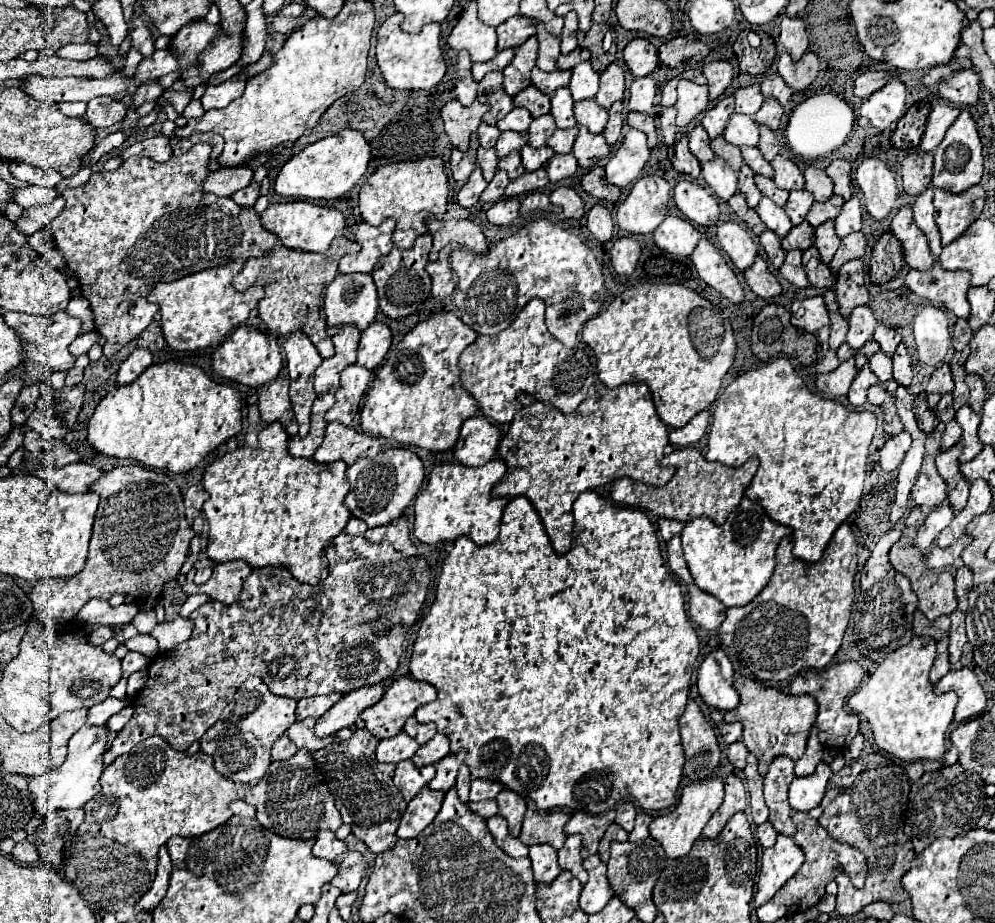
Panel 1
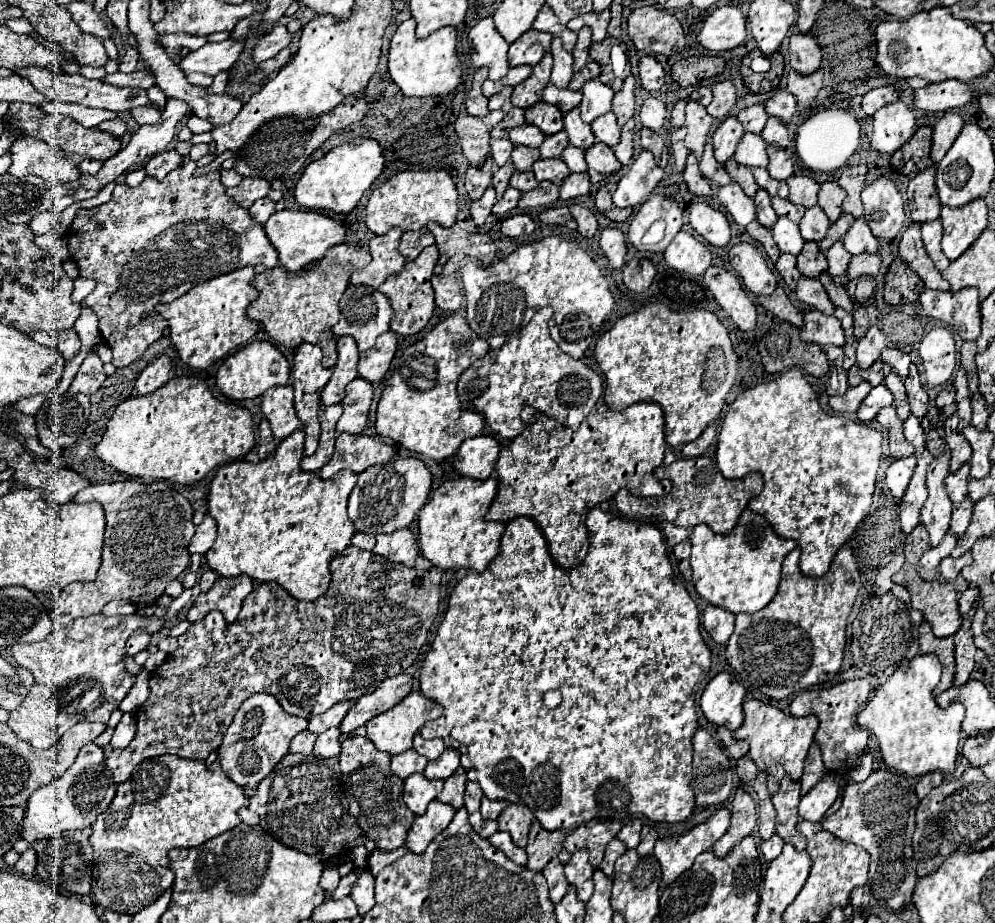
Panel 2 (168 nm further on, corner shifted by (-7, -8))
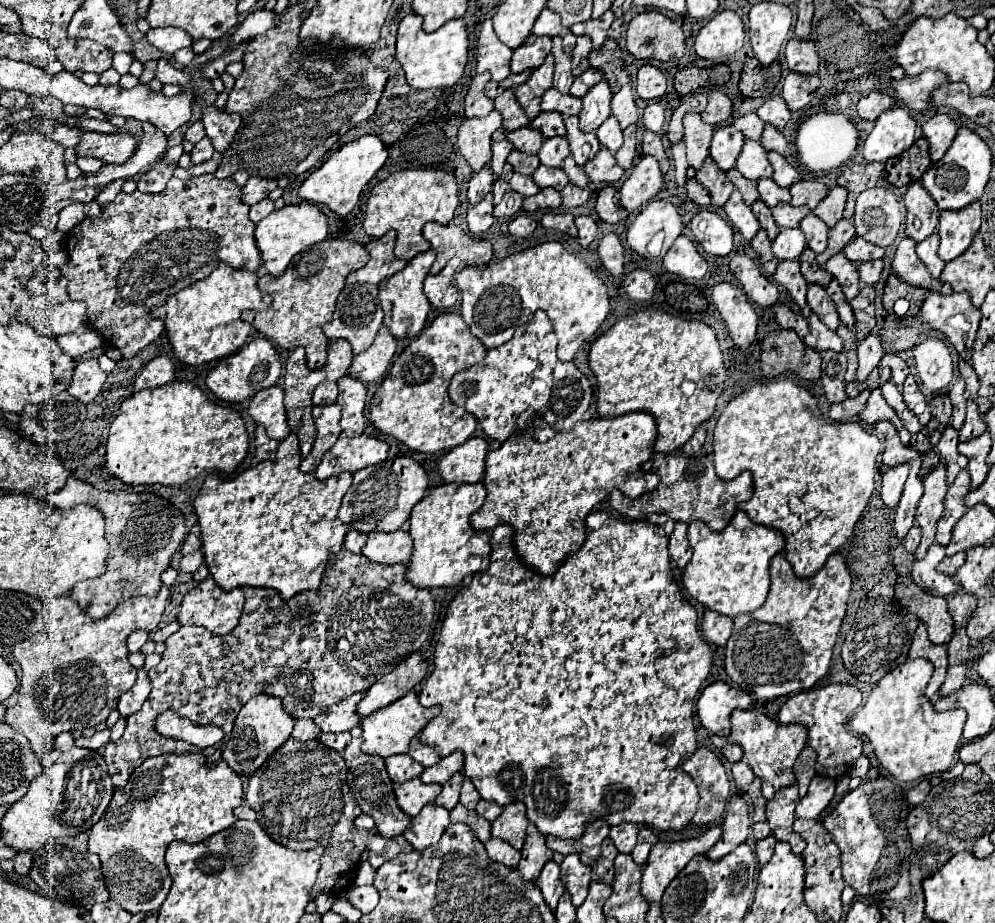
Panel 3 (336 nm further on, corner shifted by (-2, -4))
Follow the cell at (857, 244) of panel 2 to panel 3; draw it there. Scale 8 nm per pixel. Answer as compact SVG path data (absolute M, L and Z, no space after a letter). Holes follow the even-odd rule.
M857 235L857 237L853 237L853 239L847 243L847 247L843 249L843 253L845 253L845 257L847 257L849 261L859 263L859 261L881 259L885 251L883 251L879 245L873 245L873 243L869 243L869 241L865 241L863 237Z

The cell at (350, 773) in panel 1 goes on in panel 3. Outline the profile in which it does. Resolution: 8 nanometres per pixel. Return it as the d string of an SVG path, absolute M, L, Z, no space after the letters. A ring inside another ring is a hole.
M351 739L347 743L345 751L343 751L343 759L347 763L347 785L351 785L353 795L357 799L357 805L361 807L361 811L367 813L367 815L371 815L375 819L379 835L385 837L385 839L401 835L407 829L407 825L409 825L411 819L397 805L395 791L393 791L393 781L387 775L383 757L375 757L375 755L363 753L361 751L361 739Z

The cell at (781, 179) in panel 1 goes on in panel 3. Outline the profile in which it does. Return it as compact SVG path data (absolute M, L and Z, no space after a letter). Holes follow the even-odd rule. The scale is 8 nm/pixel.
M795 181L791 187L791 205L805 205L809 209L815 209L817 201L821 201L827 195L827 185L821 181Z

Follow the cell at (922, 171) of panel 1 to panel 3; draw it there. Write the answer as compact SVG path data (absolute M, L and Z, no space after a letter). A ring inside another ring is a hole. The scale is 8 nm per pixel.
M911 181L903 195L907 207L907 237L913 241L923 241L929 237L939 223L939 207L935 205L933 197L921 185L921 181Z

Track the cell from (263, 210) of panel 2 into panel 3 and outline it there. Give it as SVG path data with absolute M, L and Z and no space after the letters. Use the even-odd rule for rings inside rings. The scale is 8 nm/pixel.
M271 199L259 201L259 203L251 205L251 209L249 209L249 219L251 219L253 223L259 223L259 221L261 221L263 217L267 217L273 209L275 209L275 207L273 207L273 201L271 201Z

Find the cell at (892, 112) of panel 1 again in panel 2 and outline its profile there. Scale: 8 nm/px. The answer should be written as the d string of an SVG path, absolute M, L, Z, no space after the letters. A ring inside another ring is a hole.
M896 101L880 109L872 117L872 123L874 131L870 147L878 153L888 153L888 155L894 155L904 143L910 141L912 133L916 131L914 113L902 101Z

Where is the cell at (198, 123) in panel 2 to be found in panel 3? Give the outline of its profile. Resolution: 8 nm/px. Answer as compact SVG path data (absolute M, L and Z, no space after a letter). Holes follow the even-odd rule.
M195 121L189 125L189 129L185 131L185 139L191 141L191 143L197 143L199 139L205 137L205 129L203 129L203 123L201 121Z

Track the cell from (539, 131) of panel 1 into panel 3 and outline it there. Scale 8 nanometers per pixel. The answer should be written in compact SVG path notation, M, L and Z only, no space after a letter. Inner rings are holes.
M551 137L543 141L537 155L539 155L539 161L547 167L561 167L563 159L571 155L571 151L569 151L569 143L565 137Z

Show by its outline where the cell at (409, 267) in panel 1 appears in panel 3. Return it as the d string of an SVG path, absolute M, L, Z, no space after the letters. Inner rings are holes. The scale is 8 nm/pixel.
M433 249L419 253L405 265L405 269L401 269L393 277L387 277L379 283L379 299L381 299L383 313L385 313L383 325L391 331L391 335L395 335L395 337L417 337L423 331L429 307L431 307L427 295L423 293L423 279L427 277L433 261L435 261Z

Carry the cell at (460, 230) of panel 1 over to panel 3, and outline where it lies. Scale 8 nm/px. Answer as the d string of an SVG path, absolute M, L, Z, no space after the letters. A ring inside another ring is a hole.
M427 223L423 227L423 237L435 249L437 259L431 265L431 273L439 273L451 257L459 257L467 265L487 265L491 261L493 249L487 239L473 239L469 233L453 227L453 225L439 225Z

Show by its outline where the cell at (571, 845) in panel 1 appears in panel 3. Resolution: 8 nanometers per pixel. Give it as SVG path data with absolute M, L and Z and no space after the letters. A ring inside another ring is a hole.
M571 853L561 863L561 879L565 889L573 897L573 905L579 907L587 897L587 887L591 881L591 869L581 863L577 853Z

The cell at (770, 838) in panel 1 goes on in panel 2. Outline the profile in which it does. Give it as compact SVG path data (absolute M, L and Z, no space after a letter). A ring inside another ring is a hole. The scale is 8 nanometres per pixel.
M778 835L770 837L768 841L764 841L764 843L762 843L762 853L764 853L766 861L776 859L776 857L782 853L782 847L784 847L784 841L782 841Z

